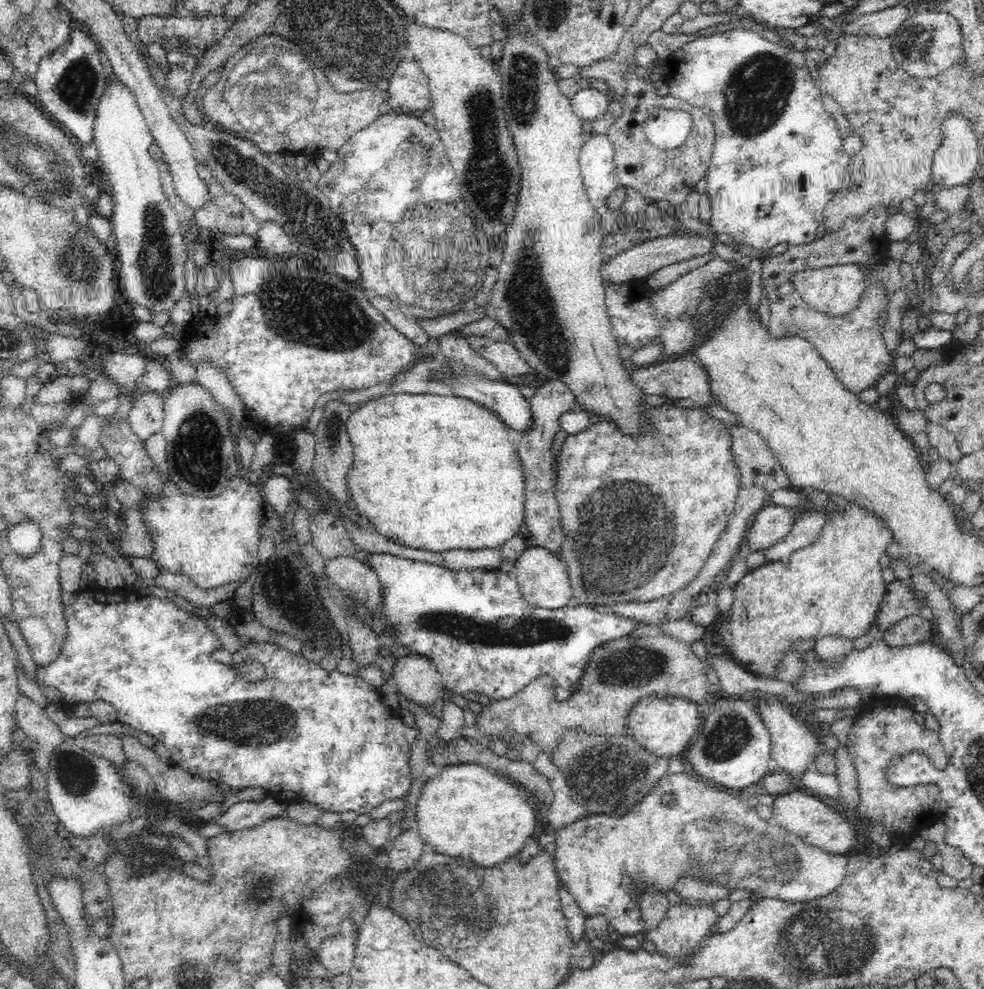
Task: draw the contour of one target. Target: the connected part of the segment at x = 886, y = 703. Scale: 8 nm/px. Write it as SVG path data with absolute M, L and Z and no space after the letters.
M889 698L869 700L856 715L848 734L847 749L857 770L857 788L860 802L857 810L860 822L864 822L864 834L870 834L870 826L882 824L890 836L913 836L922 828L929 827L939 819L938 809L941 791L936 784L893 786L887 782L886 768L894 756L906 752L923 752L935 768L946 768L948 757L939 733L916 724L915 710L906 704Z

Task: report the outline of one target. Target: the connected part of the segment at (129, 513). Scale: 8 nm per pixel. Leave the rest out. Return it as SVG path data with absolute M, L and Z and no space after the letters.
M136 509L121 510L120 517L125 520L125 527L117 544L117 551L121 556L142 558L152 554L154 552L152 537L142 519L142 513Z

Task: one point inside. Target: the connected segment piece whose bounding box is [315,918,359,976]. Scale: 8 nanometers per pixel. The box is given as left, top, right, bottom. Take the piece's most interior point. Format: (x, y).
(336, 954)

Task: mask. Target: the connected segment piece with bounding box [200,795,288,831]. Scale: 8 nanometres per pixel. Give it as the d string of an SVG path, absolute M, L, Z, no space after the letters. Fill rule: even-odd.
M271 795L259 801L240 800L230 806L222 815L217 815L209 821L201 821L200 824L218 824L229 831L250 829L279 816L287 809L287 805L275 800Z

